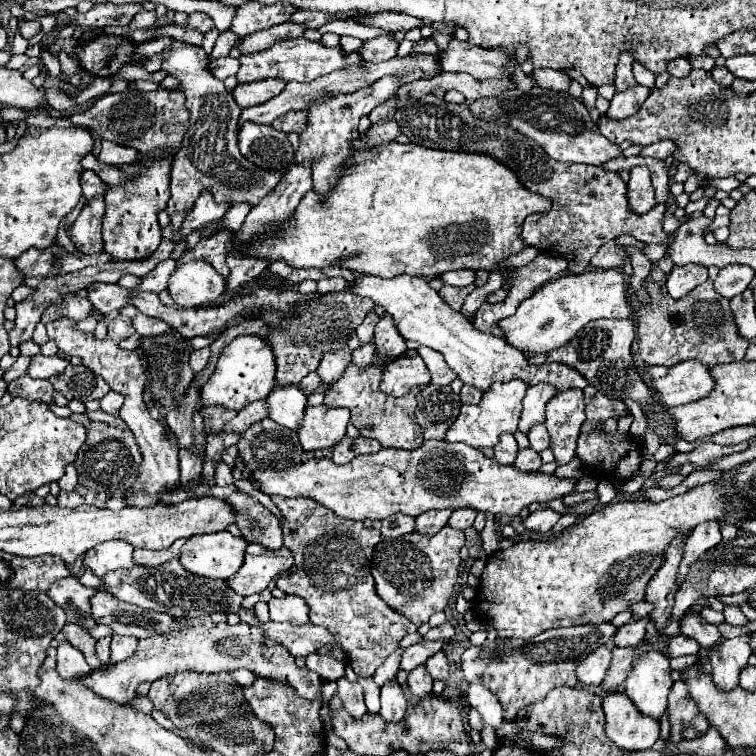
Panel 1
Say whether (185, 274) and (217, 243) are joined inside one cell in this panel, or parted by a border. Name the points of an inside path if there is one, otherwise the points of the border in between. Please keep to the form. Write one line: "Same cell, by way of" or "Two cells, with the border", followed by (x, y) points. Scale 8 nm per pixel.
Two cells, with the border (177, 266), (193, 260), (207, 261), (212, 264), (212, 267), (222, 277), (226, 278)

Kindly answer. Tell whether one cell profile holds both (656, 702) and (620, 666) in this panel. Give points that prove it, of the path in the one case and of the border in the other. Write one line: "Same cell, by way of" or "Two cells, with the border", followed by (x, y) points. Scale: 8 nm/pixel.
Two cells, with the border (622, 691), (623, 684), (627, 679), (628, 673), (631, 671), (631, 666), (633, 666), (633, 664), (643, 654)

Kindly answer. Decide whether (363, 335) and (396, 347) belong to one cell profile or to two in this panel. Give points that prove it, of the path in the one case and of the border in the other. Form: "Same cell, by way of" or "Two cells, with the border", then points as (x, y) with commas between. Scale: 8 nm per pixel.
Two cells, with the border (373, 340), (374, 329), (376, 328), (376, 325), (378, 324), (378, 321), (380, 321), (381, 318)

